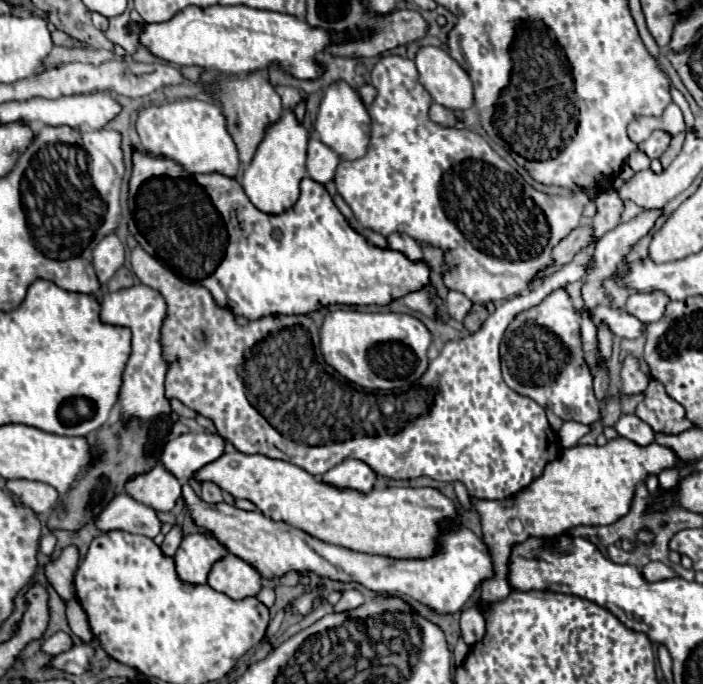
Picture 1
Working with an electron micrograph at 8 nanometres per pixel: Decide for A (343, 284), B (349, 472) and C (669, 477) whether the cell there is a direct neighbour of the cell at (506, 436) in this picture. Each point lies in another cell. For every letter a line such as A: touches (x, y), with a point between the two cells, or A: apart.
A: touches (186, 280)
B: touches (352, 459)
C: apart

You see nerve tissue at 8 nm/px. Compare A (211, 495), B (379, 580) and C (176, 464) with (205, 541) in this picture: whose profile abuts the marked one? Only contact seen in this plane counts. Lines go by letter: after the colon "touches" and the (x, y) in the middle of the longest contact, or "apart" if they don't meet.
A: apart
B: touches (217, 540)
C: apart

